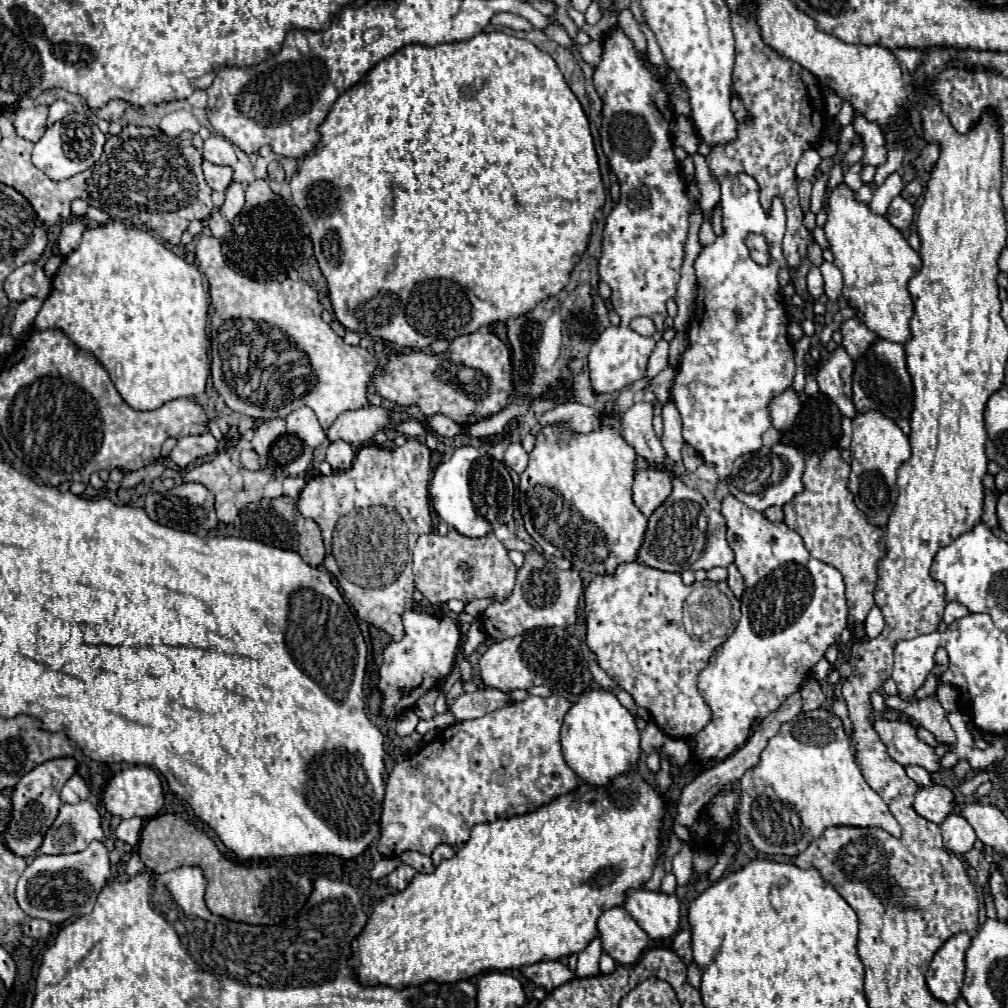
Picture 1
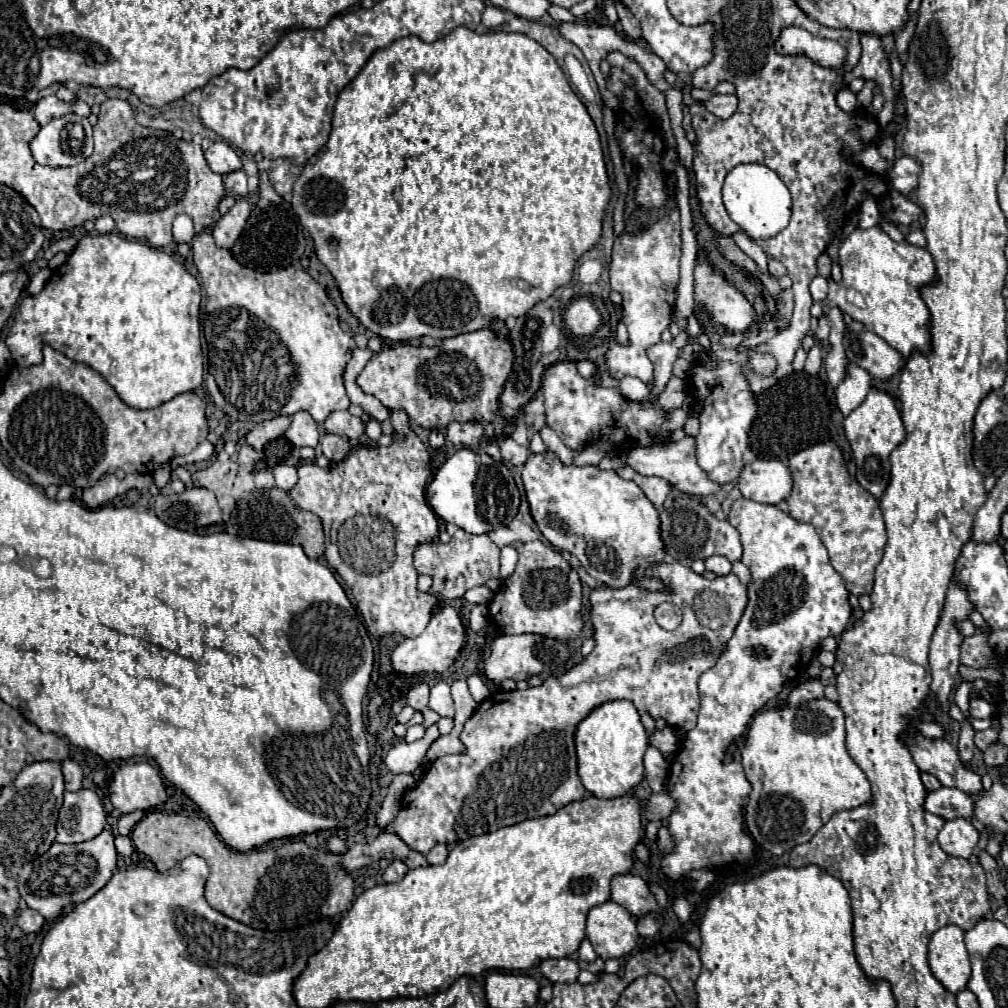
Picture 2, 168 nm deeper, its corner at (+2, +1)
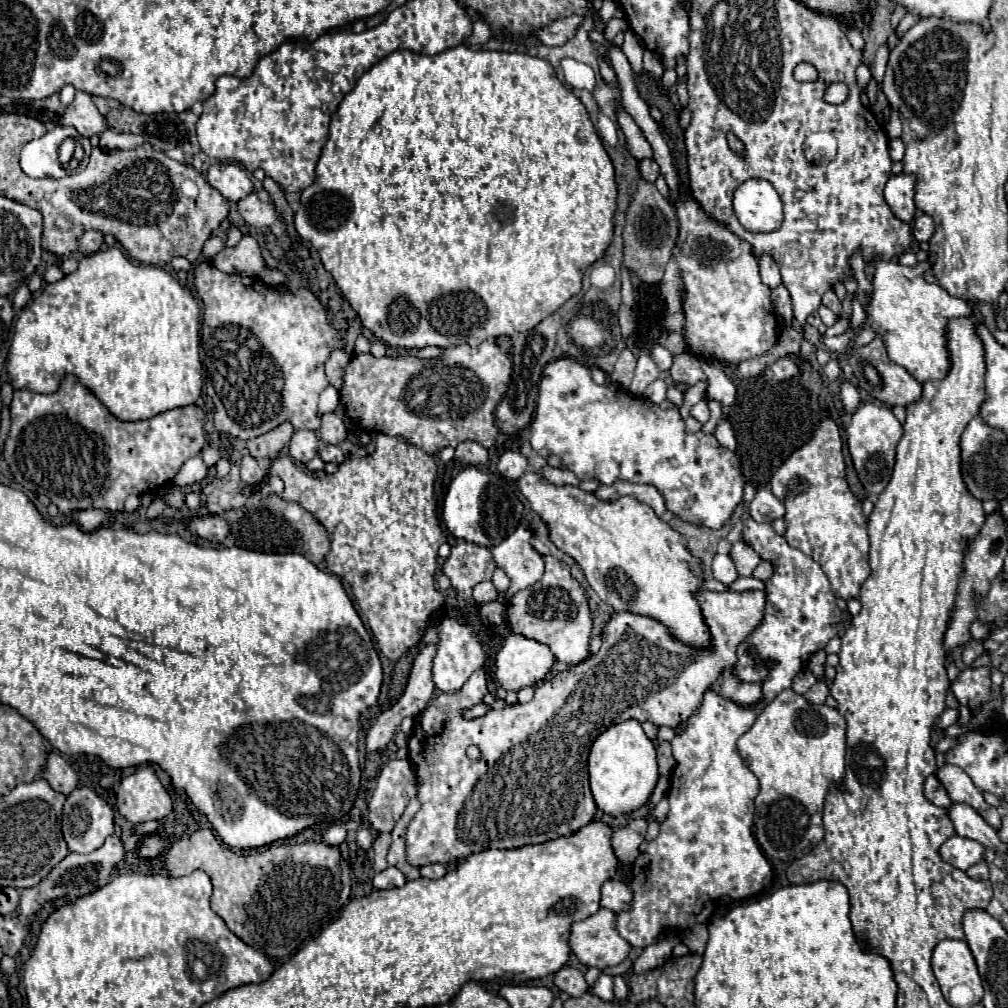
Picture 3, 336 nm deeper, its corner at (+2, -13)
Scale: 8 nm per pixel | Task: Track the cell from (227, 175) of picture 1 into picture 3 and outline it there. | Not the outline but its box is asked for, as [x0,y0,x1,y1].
[238,192,280,228]

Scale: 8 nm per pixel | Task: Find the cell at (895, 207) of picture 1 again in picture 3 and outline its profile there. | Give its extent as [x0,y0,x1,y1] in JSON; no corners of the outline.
[914,214,934,242]

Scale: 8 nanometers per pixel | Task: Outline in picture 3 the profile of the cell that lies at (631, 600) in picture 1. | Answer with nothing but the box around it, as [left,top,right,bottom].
[406,590,766,868]

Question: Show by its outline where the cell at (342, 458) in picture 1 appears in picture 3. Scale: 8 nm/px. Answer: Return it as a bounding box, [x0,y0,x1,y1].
[320,444,344,464]

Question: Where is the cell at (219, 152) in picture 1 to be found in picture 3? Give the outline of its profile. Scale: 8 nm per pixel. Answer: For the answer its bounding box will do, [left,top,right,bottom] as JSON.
[206,162,254,202]

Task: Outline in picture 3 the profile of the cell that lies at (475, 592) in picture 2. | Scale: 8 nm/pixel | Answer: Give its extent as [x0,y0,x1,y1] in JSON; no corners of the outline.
[492,526,544,602]

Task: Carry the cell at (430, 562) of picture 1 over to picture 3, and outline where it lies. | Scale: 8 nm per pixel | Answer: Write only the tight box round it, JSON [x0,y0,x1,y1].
[442,542,496,600]

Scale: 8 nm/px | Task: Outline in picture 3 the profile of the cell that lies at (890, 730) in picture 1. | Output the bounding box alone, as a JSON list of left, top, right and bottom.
[936,764,1000,830]

